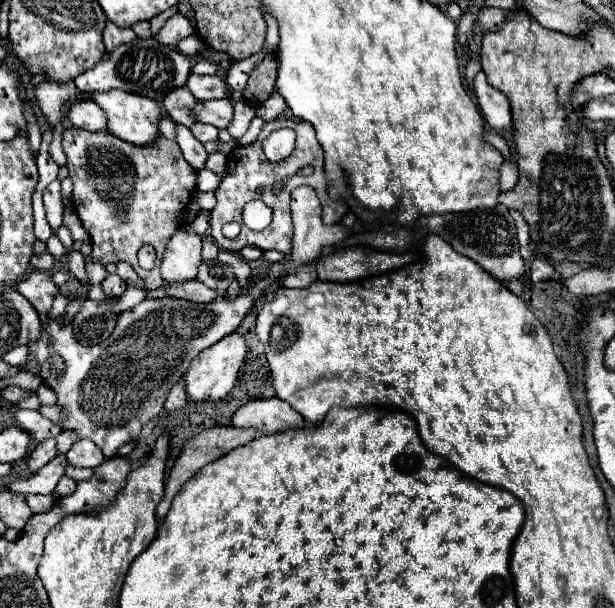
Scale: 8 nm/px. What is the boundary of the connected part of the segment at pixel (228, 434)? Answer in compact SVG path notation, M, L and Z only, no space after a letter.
M216 425L216 427L210 427L210 429L206 429L206 431L198 433L198 435L194 435L194 437L184 445L180 457L176 459L176 463L174 463L174 467L172 467L172 471L170 471L170 477L168 477L166 487L164 487L164 497L162 497L162 501L158 503L158 507L156 507L158 519L162 521L162 519L166 517L166 513L168 513L168 509L170 509L174 497L178 495L178 491L182 489L182 485L184 485L194 473L198 473L198 469L202 469L204 465L212 463L214 459L226 455L228 451L232 451L232 449L236 449L236 447L240 447L240 445L250 443L250 441L256 439L256 437L258 437L258 431L256 431L256 429L252 429L252 427L240 429L240 427L232 427L232 425Z

